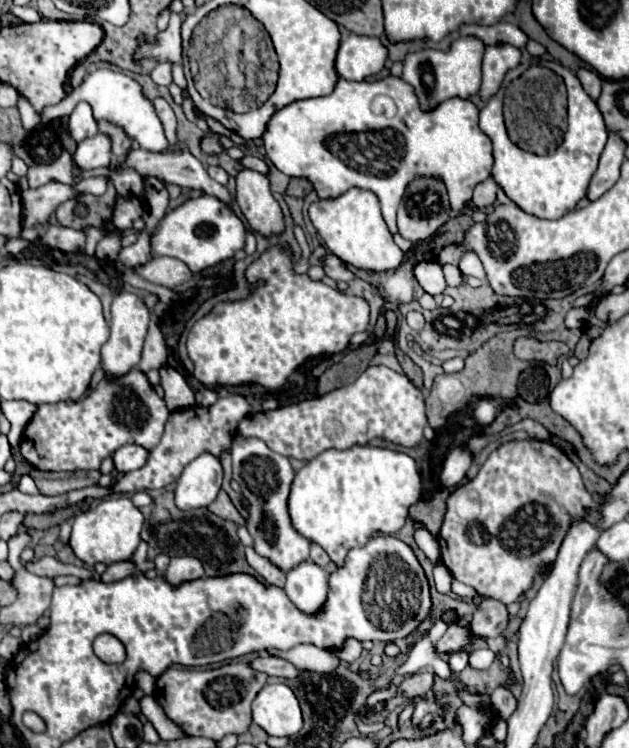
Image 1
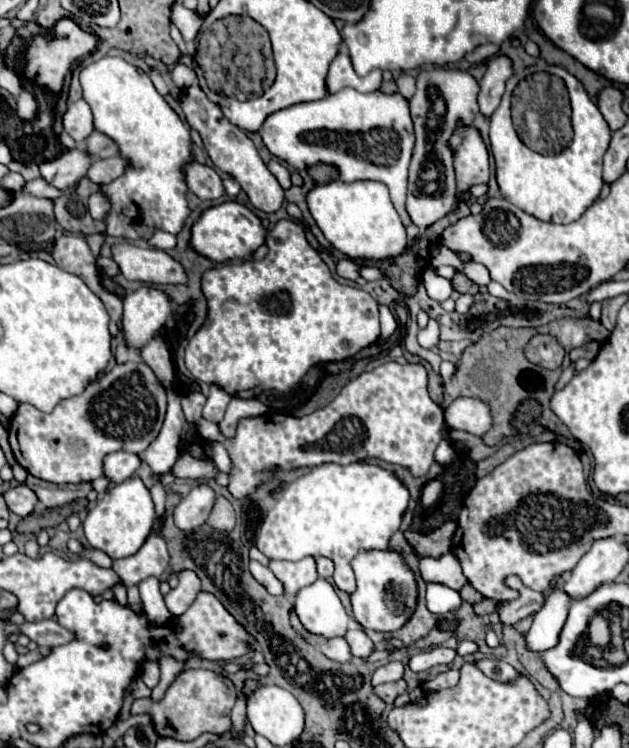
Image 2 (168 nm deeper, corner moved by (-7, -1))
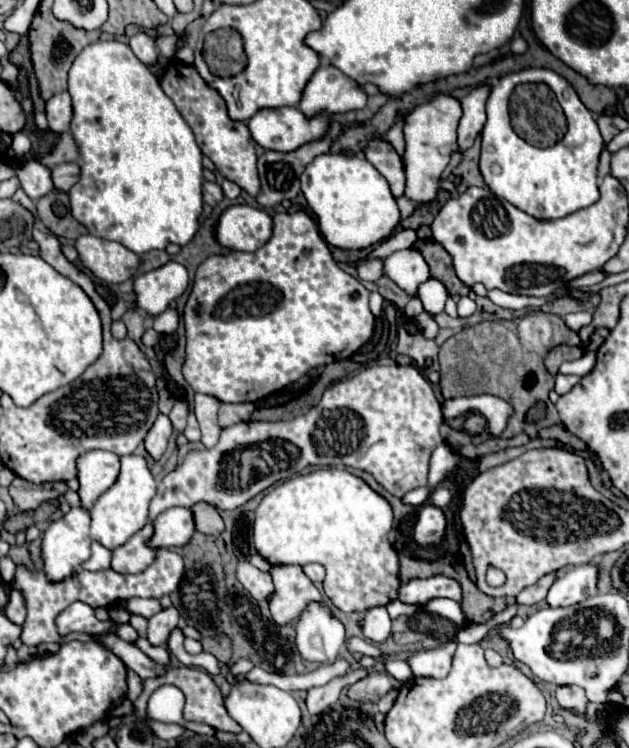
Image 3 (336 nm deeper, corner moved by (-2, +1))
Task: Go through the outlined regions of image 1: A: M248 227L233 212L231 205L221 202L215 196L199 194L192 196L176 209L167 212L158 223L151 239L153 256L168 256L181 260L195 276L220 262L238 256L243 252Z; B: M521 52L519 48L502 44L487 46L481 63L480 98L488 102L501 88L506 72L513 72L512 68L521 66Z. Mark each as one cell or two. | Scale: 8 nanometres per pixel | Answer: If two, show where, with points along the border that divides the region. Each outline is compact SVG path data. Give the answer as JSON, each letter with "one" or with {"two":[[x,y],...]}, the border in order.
{"A":"one","B":"one"}

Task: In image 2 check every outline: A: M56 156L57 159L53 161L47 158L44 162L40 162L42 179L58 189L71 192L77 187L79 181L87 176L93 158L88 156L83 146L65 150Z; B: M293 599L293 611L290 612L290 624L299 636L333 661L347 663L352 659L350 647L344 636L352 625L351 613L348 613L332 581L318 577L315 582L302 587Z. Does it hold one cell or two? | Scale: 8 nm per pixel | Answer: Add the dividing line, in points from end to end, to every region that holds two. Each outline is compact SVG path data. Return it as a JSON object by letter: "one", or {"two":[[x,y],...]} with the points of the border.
{"A":"one","B":{"two":[[293,610],[302,625],[313,634],[322,635],[325,638],[333,636],[343,637]]}}

